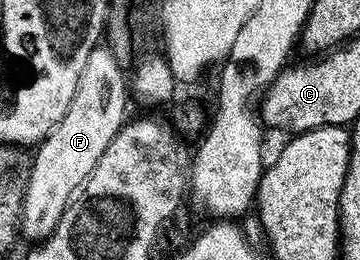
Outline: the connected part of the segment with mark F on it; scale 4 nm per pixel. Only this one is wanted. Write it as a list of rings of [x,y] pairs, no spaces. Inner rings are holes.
[[[93,48],[83,78],[79,78],[75,98],[71,98],[71,106],[67,106],[67,114],[63,114],[49,135],[36,145],[21,207],[19,232],[24,239],[26,236],[33,242],[40,242],[53,234],[69,201],[77,195],[85,179],[95,170],[99,158],[103,158],[103,150],[107,150],[117,131],[126,123],[127,76],[121,73],[121,68],[122,61],[118,60],[112,48]]]

